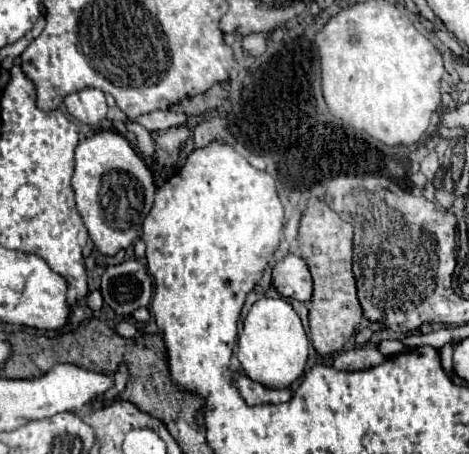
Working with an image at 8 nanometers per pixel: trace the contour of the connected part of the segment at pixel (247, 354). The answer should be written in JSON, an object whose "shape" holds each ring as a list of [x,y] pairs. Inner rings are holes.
{"shape":[[[259,298],[247,312],[243,320],[243,330],[239,334],[237,356],[243,372],[263,386],[287,388],[303,374],[307,354],[309,340],[293,306],[283,298]]]}

